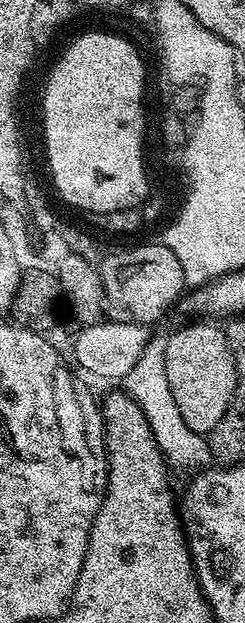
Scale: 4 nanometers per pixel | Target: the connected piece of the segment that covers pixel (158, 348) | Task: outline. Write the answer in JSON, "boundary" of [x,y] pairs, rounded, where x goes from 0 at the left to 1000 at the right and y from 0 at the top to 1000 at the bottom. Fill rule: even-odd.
{"boundary":[[[612,541],[608,551],[584,559],[584,568],[567,571],[567,578],[551,578],[535,597],[518,597],[502,608],[502,626],[584,655],[600,681],[616,681],[616,693],[694,750],[722,753],[727,748],[739,754],[788,758],[857,740],[853,706],[841,698],[780,693],[780,687],[763,687],[759,677],[747,676],[747,668],[731,668],[731,655],[698,636],[698,616],[682,616],[678,565],[682,541]]]}

